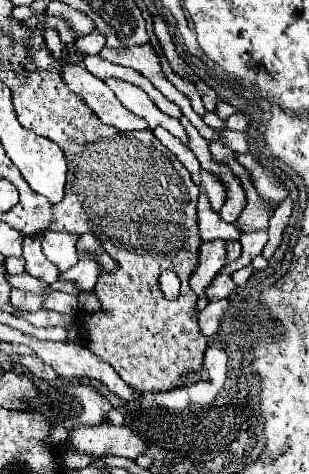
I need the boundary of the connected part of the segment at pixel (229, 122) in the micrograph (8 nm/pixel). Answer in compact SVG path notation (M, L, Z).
M234 113L230 115L226 121L224 121L226 129L232 129L232 131L246 131L248 127L248 117L244 113Z

